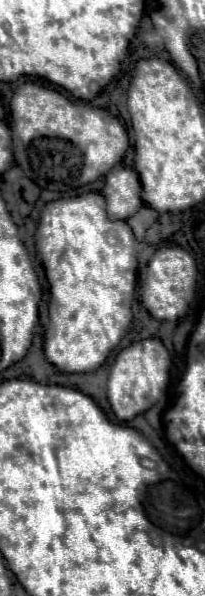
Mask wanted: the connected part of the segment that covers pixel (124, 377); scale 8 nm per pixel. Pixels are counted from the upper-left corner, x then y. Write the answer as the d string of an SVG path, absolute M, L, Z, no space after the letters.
M159 338L133 343L117 354L107 382L107 398L119 420L133 420L137 414L147 412L165 394L169 383L169 364L169 352Z

